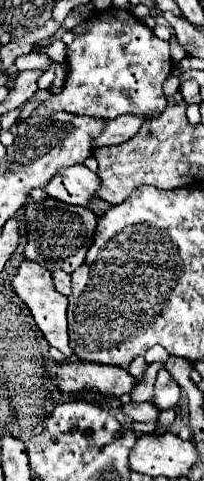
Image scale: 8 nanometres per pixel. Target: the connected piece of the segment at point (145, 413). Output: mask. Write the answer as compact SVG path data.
M129 401L129 403L121 405L121 409L133 421L153 421L153 419L159 417L159 409L153 403L149 403L149 401L147 403L133 403L133 401Z

